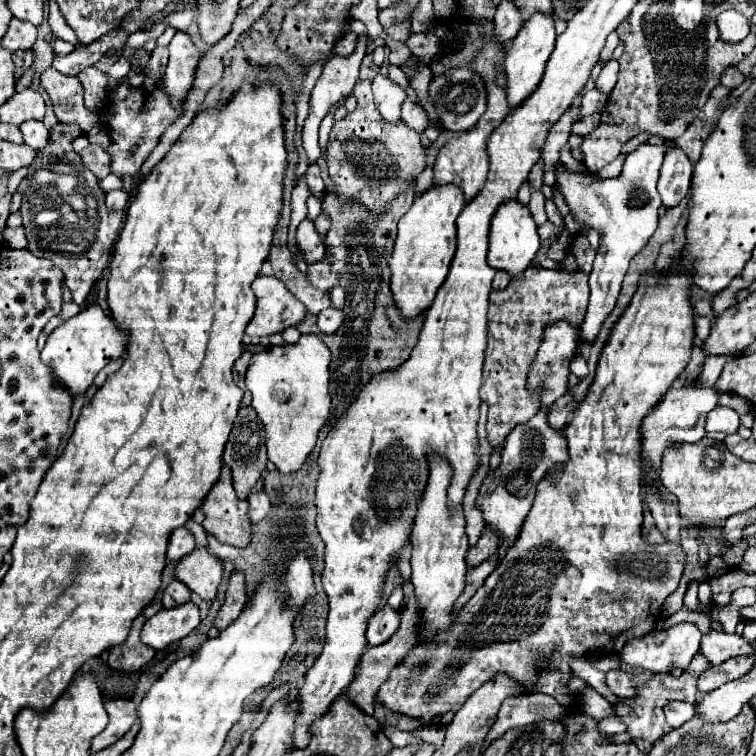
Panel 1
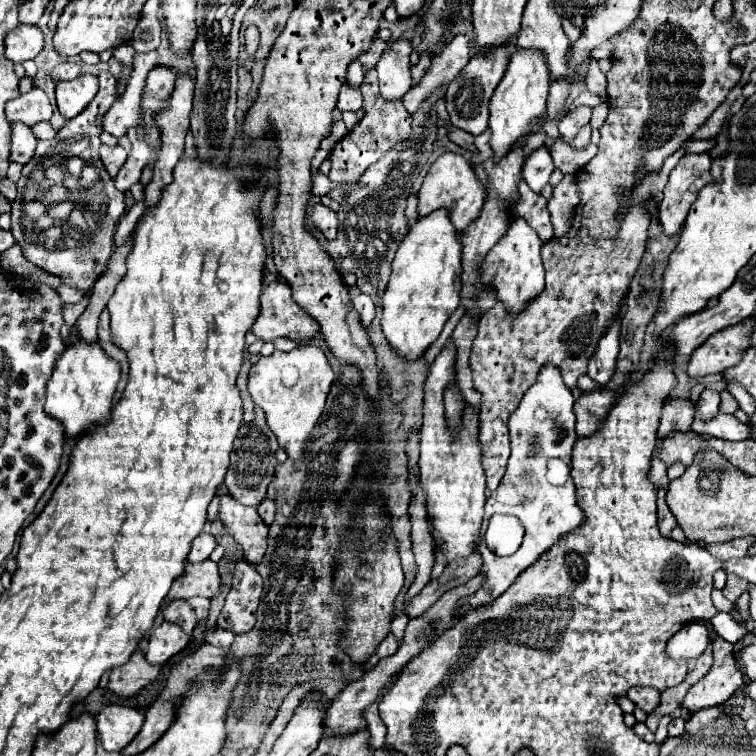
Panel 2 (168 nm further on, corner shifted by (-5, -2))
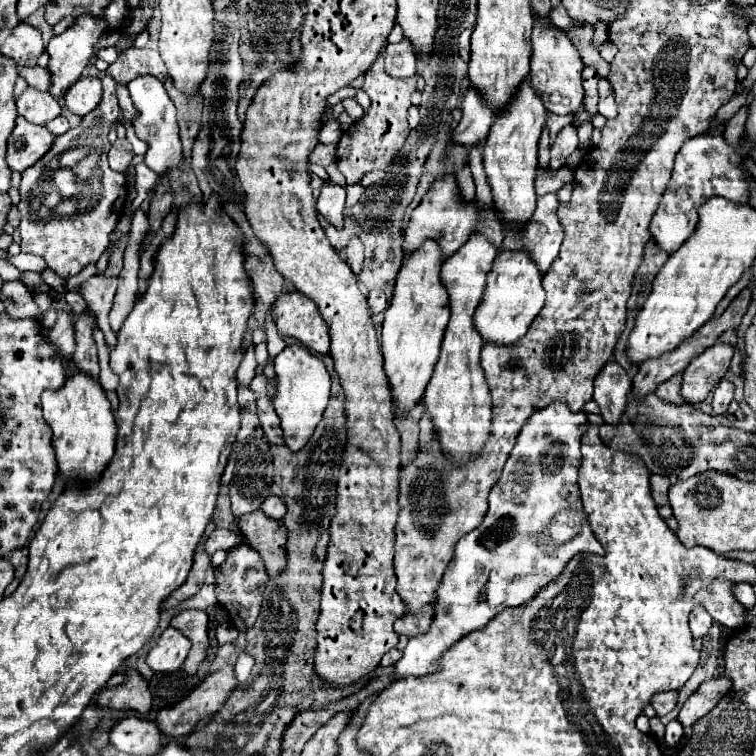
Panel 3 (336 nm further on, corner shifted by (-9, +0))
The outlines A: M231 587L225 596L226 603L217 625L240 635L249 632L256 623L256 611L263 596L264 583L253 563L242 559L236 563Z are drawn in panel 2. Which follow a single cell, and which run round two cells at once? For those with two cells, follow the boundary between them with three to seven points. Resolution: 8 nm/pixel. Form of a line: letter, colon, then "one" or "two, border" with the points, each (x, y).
A: one

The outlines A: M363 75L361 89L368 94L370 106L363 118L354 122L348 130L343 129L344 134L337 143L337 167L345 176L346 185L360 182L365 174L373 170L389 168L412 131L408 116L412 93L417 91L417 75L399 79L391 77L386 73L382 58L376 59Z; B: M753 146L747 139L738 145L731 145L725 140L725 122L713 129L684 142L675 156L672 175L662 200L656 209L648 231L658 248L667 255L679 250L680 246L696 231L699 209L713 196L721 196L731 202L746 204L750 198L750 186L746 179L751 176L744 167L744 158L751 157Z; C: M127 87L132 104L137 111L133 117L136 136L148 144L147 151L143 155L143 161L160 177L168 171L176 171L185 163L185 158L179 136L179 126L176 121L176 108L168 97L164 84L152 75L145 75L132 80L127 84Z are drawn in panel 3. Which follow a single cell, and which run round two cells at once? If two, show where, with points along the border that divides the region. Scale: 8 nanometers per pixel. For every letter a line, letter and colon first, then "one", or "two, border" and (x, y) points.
A: one
B: one
C: one

